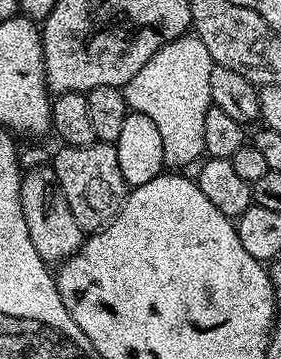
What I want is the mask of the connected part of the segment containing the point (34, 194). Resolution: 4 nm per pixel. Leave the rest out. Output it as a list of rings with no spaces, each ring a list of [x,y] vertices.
[[[47,164],[30,167],[19,179],[19,191],[25,228],[29,228],[29,240],[33,240],[37,256],[48,264],[62,264],[66,258],[72,258],[83,245],[85,232],[77,220],[73,220],[69,200],[65,200],[65,192],[61,192],[54,169]]]

